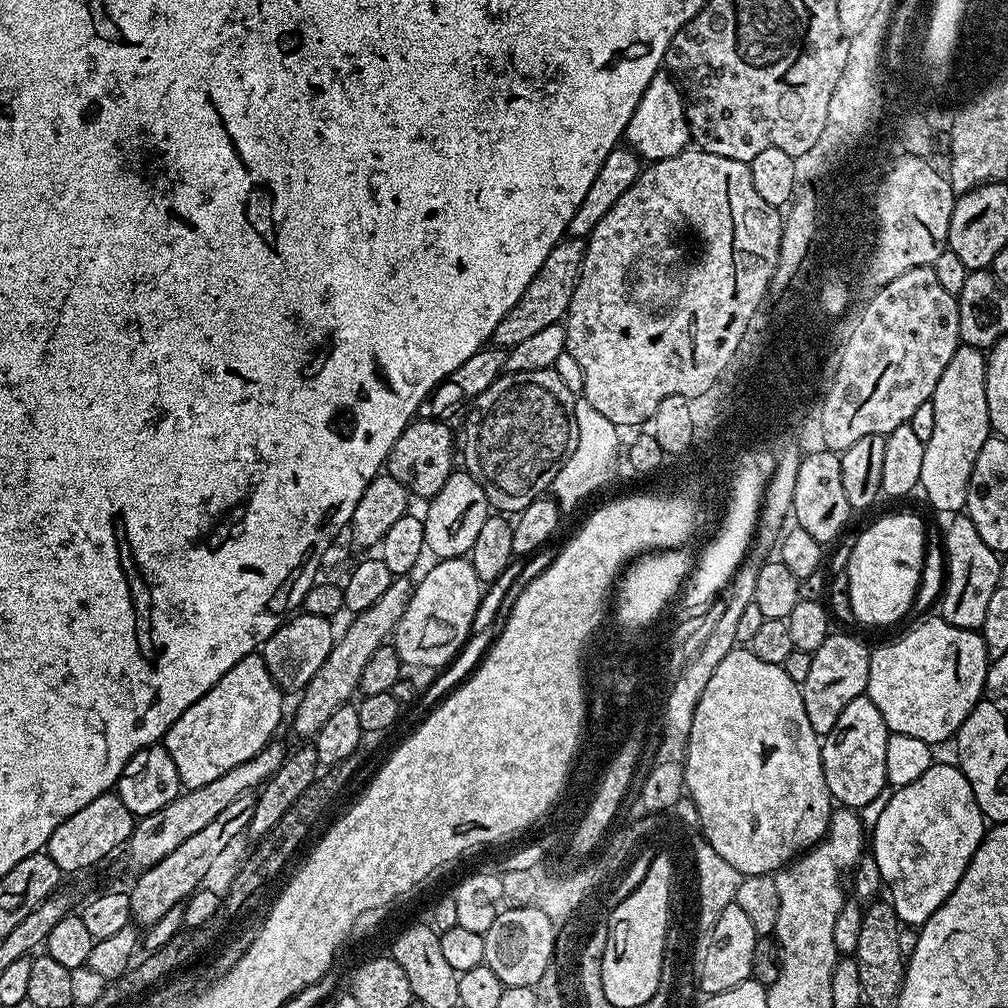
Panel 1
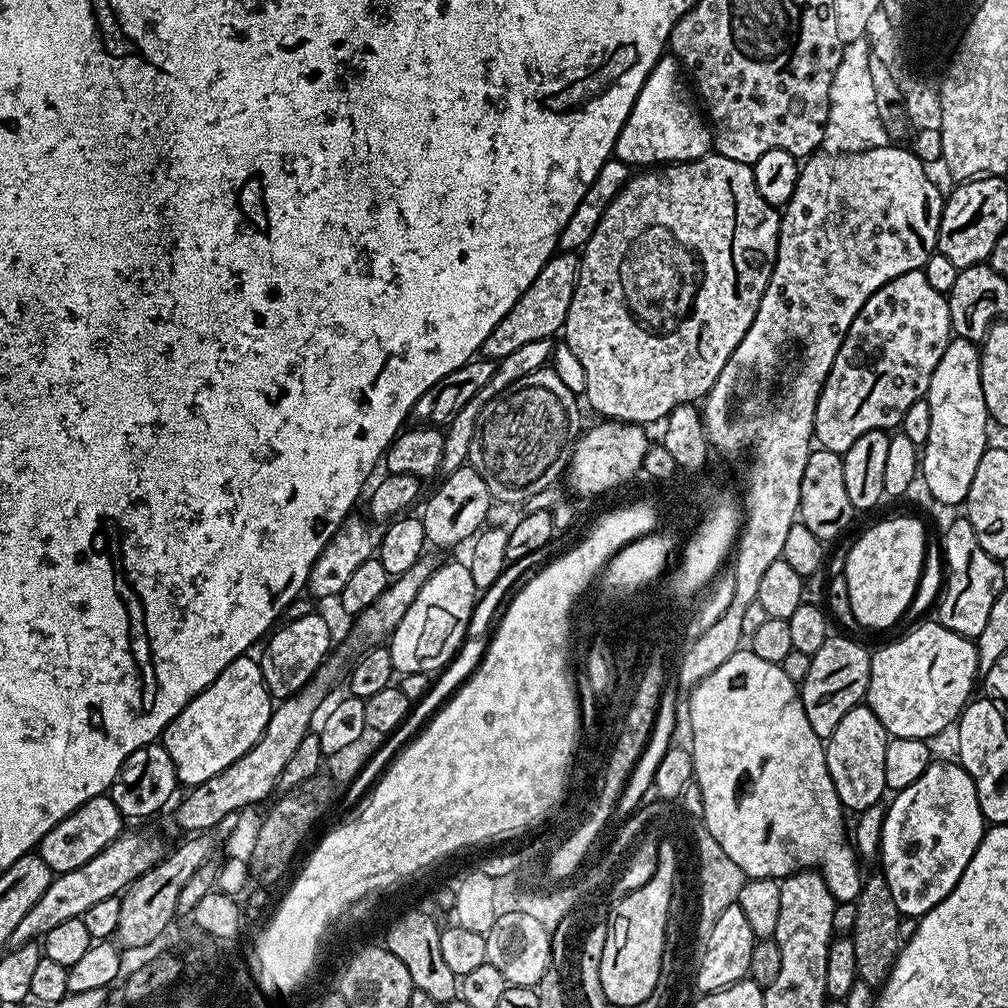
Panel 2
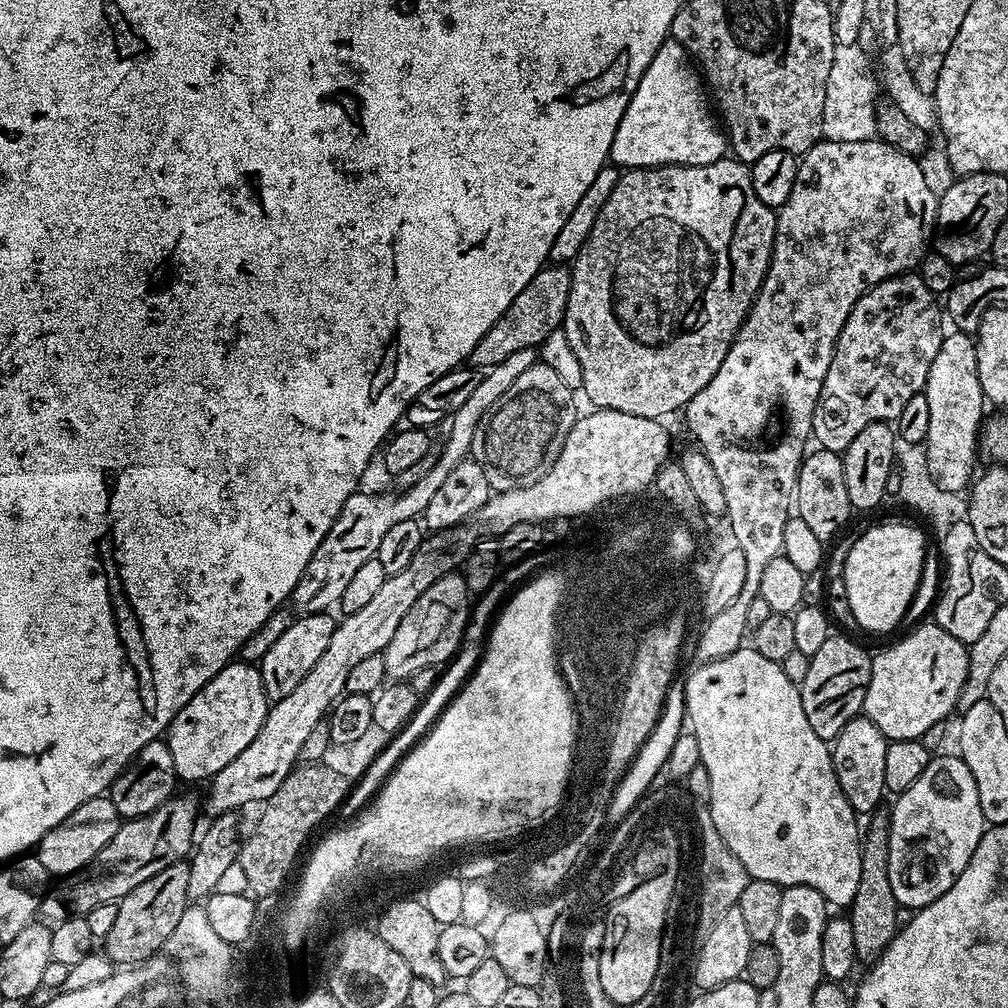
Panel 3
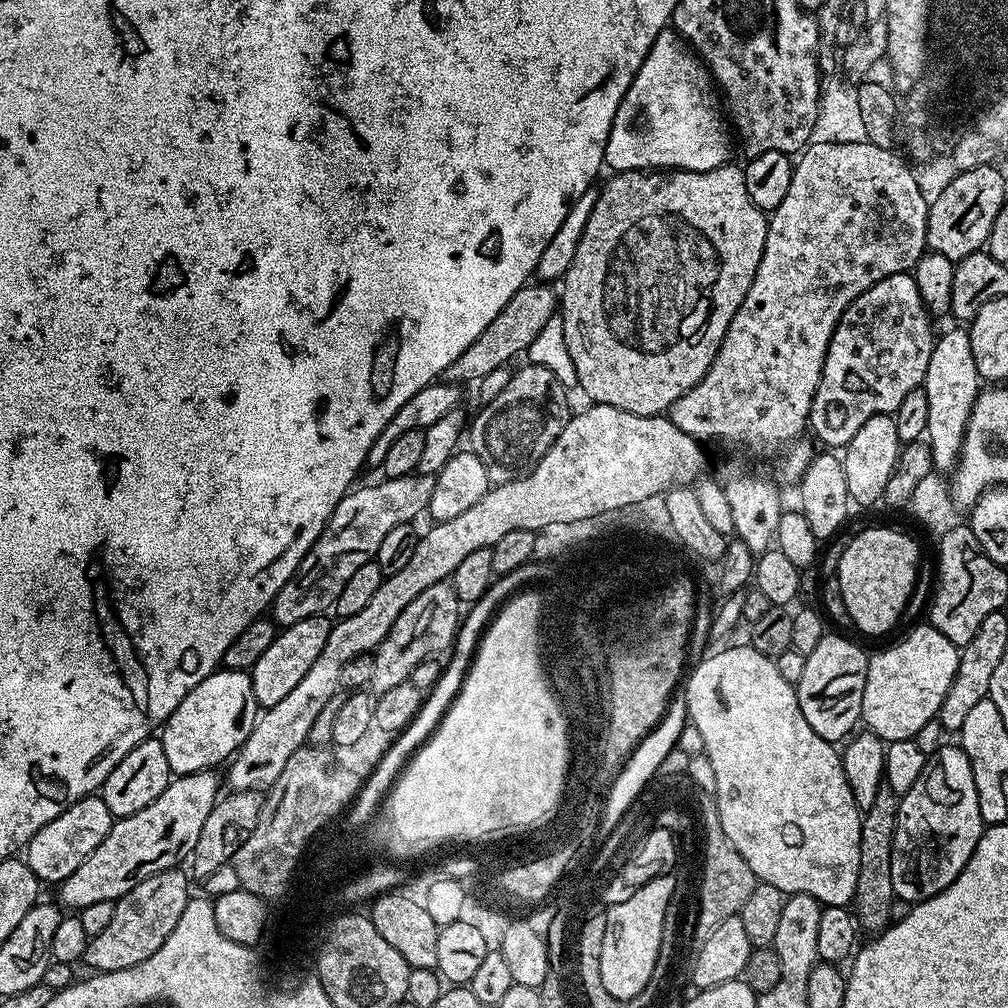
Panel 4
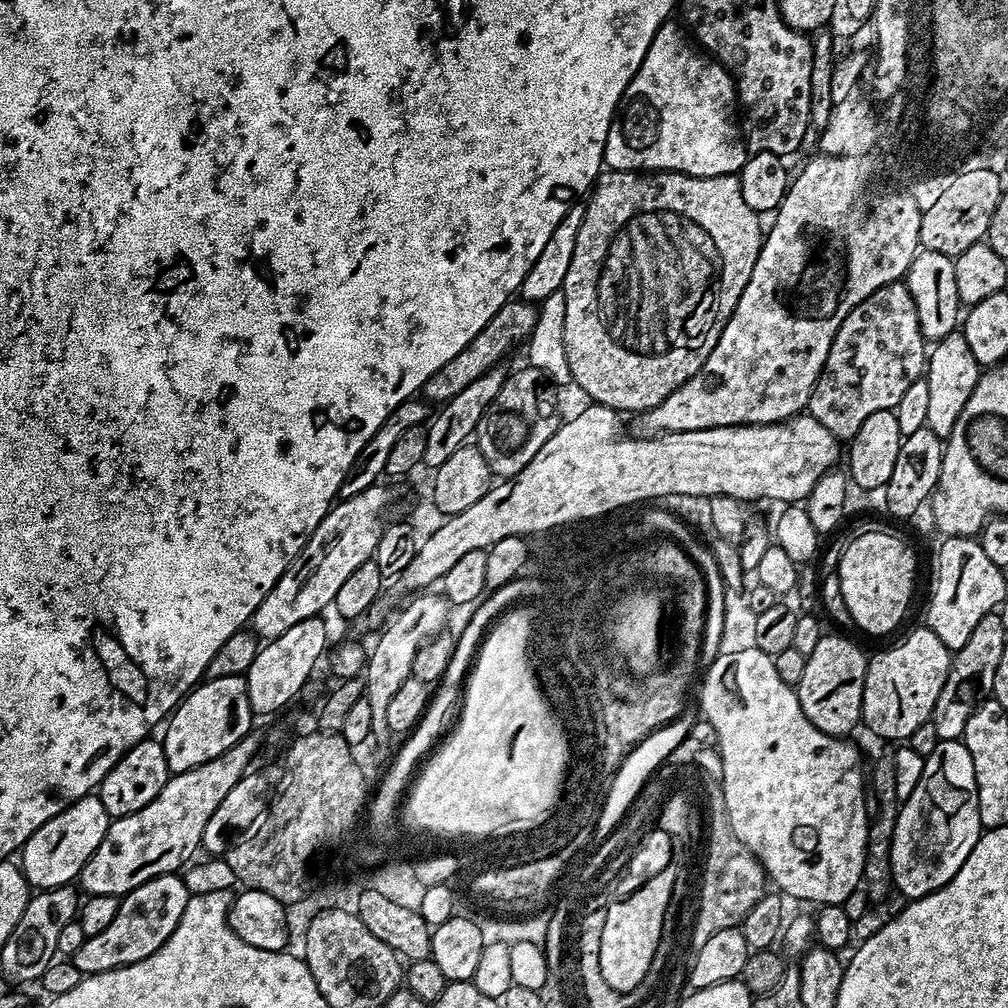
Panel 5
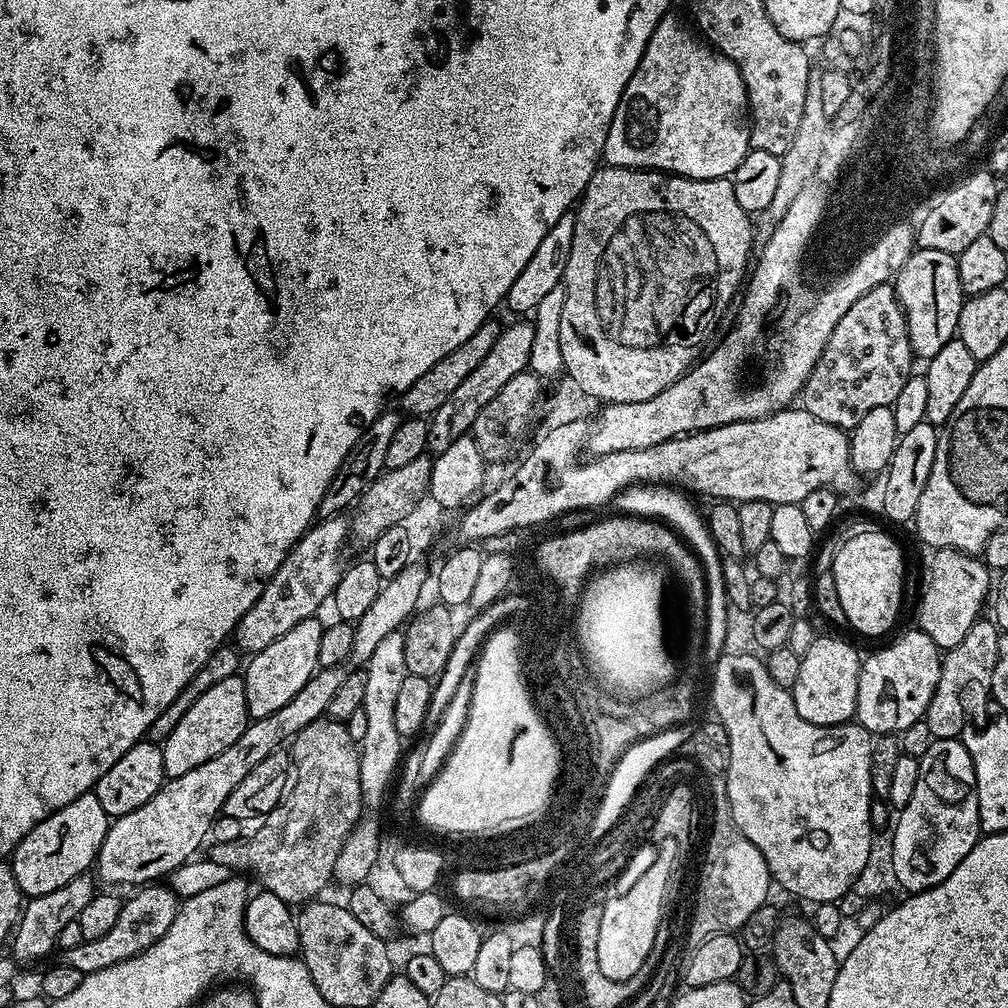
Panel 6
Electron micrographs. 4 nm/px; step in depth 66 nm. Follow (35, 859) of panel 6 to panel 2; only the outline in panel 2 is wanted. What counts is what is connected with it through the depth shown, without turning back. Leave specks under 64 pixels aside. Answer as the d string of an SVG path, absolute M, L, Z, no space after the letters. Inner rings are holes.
M111 795L95 796L90 798L78 810L74 810L66 819L60 820L38 845L38 854L44 864L54 874L69 872L94 858L110 842L121 836L126 828L125 817L120 815L118 806L114 806Z

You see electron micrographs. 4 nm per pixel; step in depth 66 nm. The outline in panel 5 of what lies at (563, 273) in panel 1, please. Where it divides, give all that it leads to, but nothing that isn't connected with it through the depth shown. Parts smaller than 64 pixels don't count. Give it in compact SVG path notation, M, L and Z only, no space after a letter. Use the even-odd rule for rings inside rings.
M519 298L509 300L498 310L498 314L494 314L494 318L490 318L490 322L486 322L486 326L482 326L482 330L478 330L478 334L474 334L469 344L462 346L462 350L454 354L454 358L450 358L446 366L442 366L442 370L435 372L426 381L422 389L423 399L432 406L444 405L456 394L461 393L470 382L475 382L482 374L497 367L501 363L500 359L515 344L523 345L528 340L535 328L537 309L535 303L527 300Z

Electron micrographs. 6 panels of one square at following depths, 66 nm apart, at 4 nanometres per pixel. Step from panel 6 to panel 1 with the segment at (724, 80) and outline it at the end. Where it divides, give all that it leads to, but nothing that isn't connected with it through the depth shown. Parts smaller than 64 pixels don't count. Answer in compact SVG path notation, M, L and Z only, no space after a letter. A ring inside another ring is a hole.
M661 70L657 72L656 77L646 86L646 90L642 94L642 98L638 102L638 106L630 118L626 129L627 147L633 149L637 156L648 162L674 158L678 153L685 151L690 144L688 119L684 113L685 103L683 91L680 85L676 83L675 79L673 79L667 71Z

